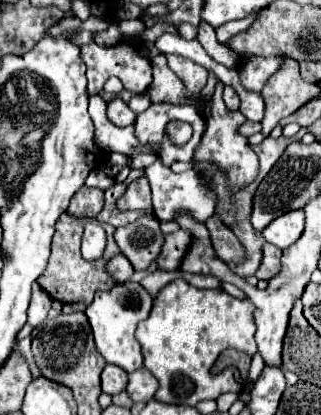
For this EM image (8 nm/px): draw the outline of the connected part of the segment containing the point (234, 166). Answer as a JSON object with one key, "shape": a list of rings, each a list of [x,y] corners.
{"shape":[[[217,82],[217,90],[213,94],[213,100],[211,100],[211,110],[209,110],[209,116],[207,117],[207,128],[203,132],[203,138],[195,150],[195,162],[201,162],[201,160],[215,160],[225,172],[227,172],[227,178],[229,178],[229,184],[233,190],[239,190],[241,186],[245,186],[247,182],[253,182],[253,178],[257,176],[257,168],[259,168],[259,162],[257,162],[257,156],[255,152],[249,148],[249,142],[245,136],[237,134],[237,128],[245,122],[245,116],[241,112],[231,112],[225,108],[225,102],[221,98],[223,94],[223,84]]]}

